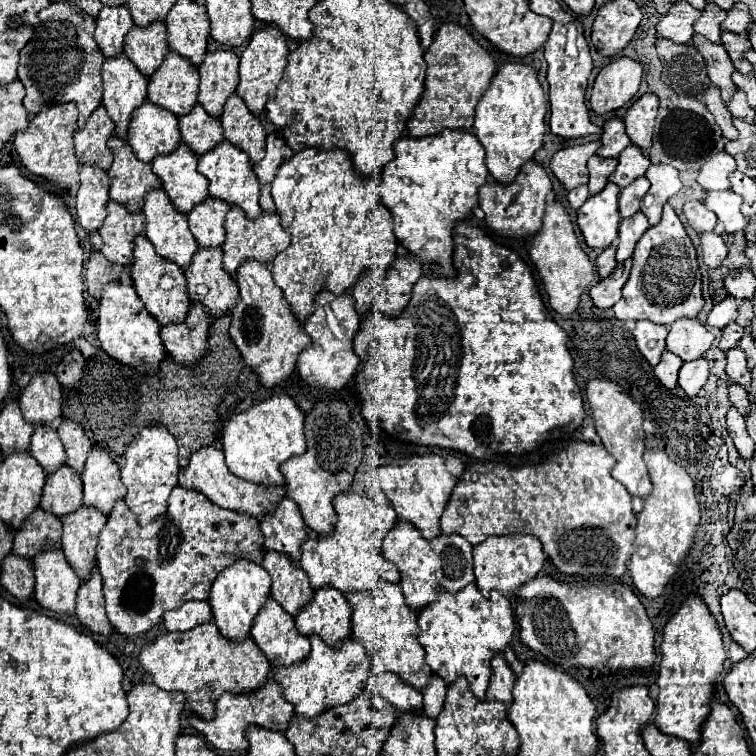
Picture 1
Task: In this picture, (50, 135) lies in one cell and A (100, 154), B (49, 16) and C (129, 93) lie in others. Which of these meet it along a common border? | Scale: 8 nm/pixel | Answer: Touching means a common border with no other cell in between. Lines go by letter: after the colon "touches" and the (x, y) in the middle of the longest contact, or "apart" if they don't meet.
A: touches (74, 148)
B: touches (61, 103)
C: apart

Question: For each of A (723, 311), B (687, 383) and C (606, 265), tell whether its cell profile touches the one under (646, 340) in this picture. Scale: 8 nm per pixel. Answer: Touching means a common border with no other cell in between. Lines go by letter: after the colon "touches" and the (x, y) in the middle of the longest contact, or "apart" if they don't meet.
A: apart
B: apart
C: apart

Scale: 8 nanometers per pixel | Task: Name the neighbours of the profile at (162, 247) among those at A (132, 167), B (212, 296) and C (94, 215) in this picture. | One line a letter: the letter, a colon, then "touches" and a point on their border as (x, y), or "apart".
A: touches (146, 195)
B: touches (191, 260)
C: apart

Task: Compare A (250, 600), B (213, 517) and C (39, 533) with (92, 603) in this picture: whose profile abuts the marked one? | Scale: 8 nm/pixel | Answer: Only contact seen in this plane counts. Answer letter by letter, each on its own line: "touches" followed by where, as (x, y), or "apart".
A: apart
B: touches (104, 599)
C: apart

